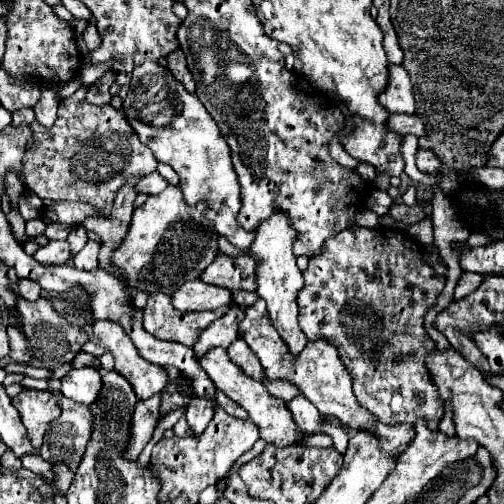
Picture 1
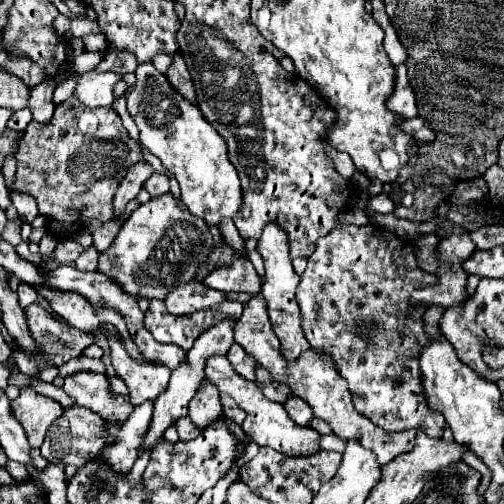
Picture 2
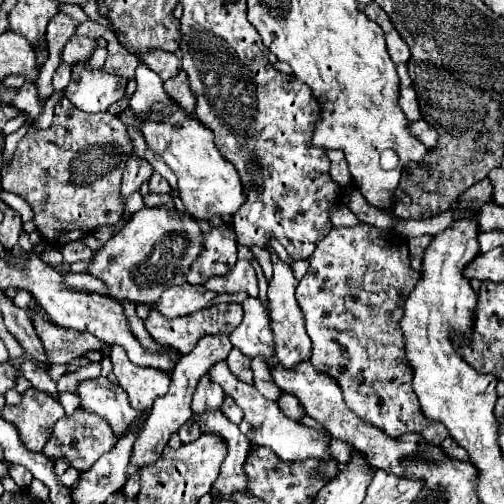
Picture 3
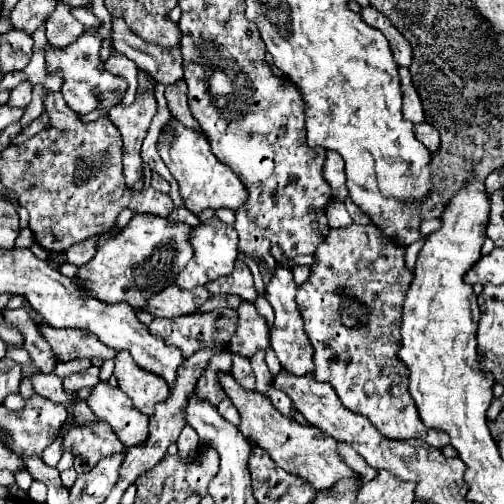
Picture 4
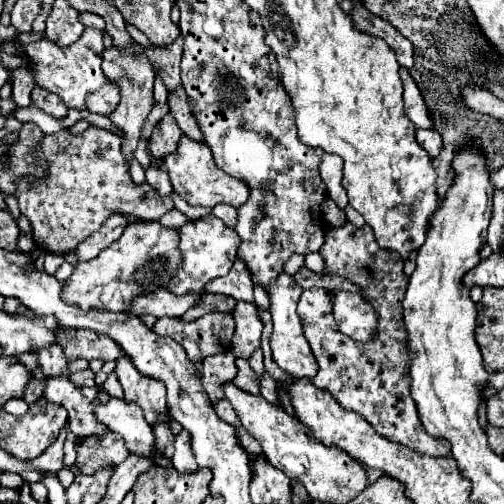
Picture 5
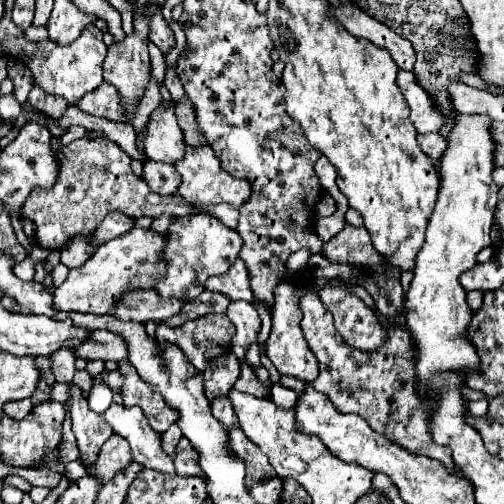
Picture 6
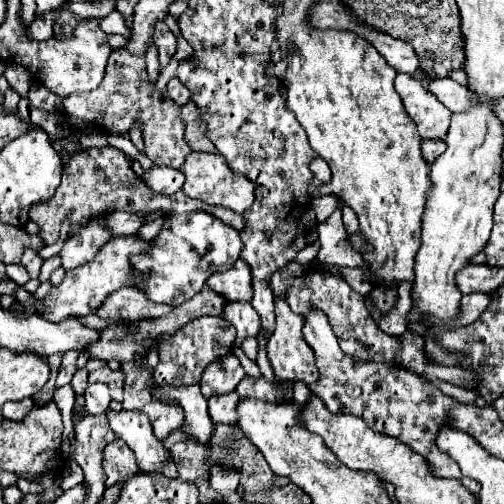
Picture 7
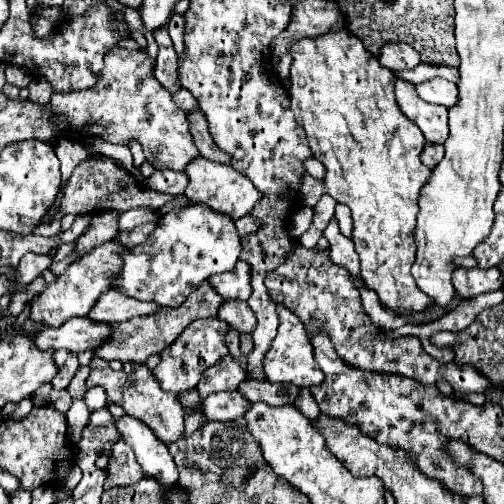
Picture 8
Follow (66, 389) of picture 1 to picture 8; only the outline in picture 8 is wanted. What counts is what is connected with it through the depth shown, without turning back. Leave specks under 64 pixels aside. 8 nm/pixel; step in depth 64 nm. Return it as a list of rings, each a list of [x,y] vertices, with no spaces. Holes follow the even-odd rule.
[[[124,414],[114,418],[114,426],[118,428],[122,440],[134,450],[144,476],[154,476],[166,488],[178,482],[176,464],[168,452],[168,446],[156,440],[154,432],[142,420]]]

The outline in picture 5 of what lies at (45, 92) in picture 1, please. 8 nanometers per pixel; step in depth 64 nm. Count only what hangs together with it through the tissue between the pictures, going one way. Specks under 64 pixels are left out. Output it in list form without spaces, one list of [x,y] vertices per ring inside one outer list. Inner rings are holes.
[[[26,68],[14,70],[14,86],[12,86],[12,100],[16,106],[30,106],[30,92],[34,88],[32,76],[26,72]]]

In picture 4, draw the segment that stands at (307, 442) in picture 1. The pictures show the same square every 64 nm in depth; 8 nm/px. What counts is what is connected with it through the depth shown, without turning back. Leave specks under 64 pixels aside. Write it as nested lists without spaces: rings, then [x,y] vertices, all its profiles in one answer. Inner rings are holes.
[[[338,444],[340,448],[340,458],[344,458],[344,462],[358,474],[364,476],[364,482],[370,482],[372,478],[378,476],[378,470],[372,470],[368,464],[364,464],[364,460],[354,452],[354,448],[348,448],[348,444]]]

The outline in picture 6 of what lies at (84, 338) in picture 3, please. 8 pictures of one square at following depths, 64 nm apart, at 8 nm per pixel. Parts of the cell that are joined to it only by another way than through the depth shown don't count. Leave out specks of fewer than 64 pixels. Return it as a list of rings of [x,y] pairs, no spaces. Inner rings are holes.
[[[94,330],[88,332],[88,340],[80,344],[80,348],[74,348],[76,358],[84,360],[114,360],[120,362],[128,356],[128,348],[124,340],[108,330]]]

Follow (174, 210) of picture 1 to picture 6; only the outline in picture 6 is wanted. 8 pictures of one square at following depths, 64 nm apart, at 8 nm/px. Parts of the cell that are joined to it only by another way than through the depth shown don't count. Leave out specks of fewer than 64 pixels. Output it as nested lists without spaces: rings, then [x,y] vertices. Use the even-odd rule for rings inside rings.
[[[134,226],[124,236],[118,236],[104,246],[100,246],[82,266],[72,268],[64,284],[60,284],[54,292],[54,308],[66,312],[92,312],[92,314],[108,314],[112,304],[124,296],[124,292],[132,292],[132,288],[154,288],[164,276],[164,260],[160,260],[160,252],[164,252],[164,234],[152,228]]]

